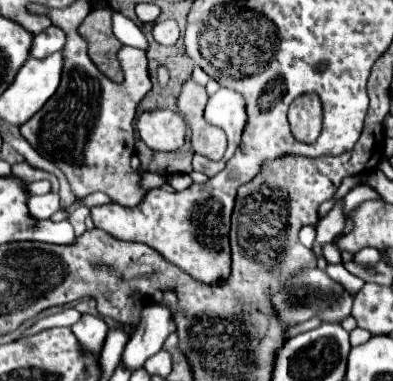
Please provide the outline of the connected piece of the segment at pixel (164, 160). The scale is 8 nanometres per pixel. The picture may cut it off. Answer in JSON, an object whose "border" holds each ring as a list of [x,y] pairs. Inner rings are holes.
{"border":[[[190,132],[187,133],[184,145],[176,151],[154,151],[146,147],[144,143],[136,141],[136,155],[140,157],[140,169],[152,171],[158,175],[172,175],[172,173],[190,173],[192,171],[192,151],[190,144]]]}

